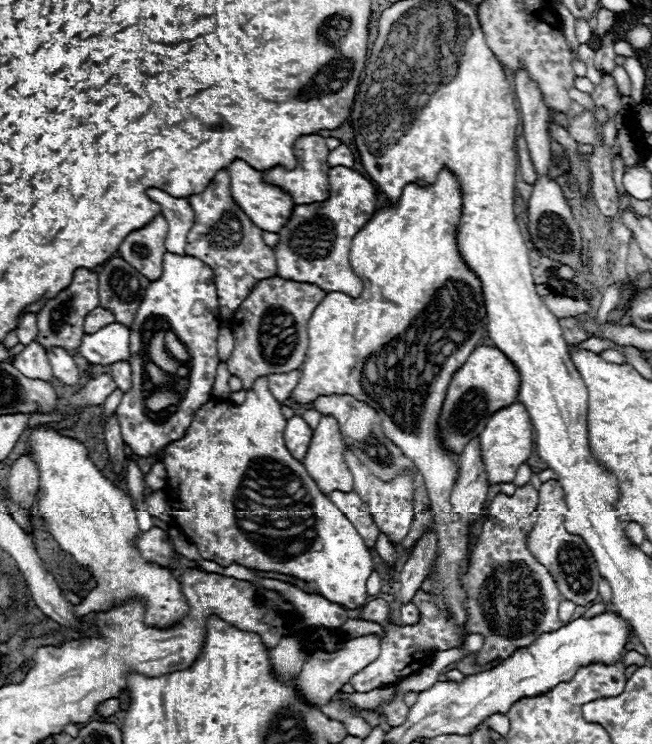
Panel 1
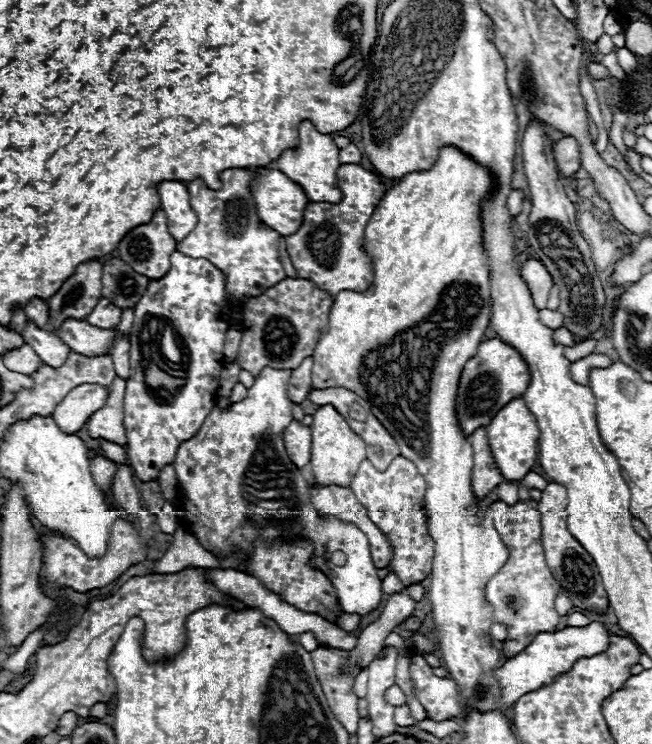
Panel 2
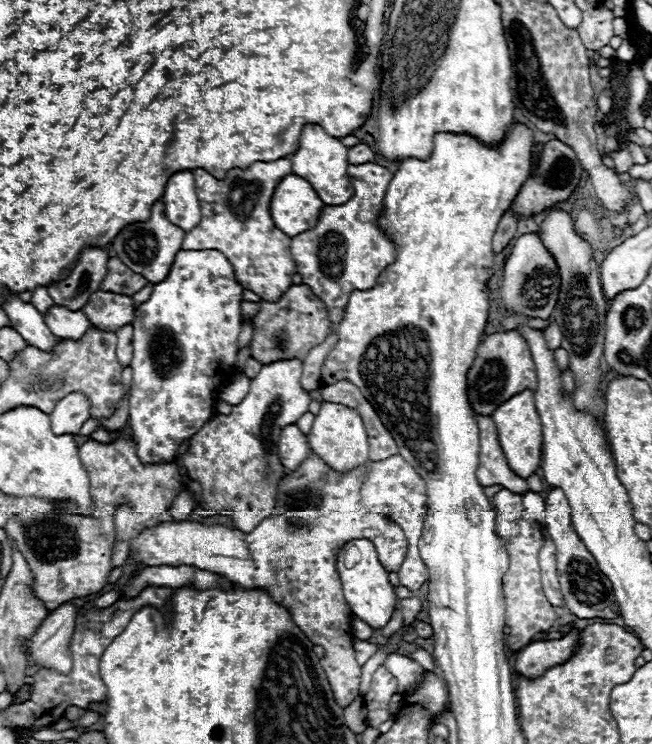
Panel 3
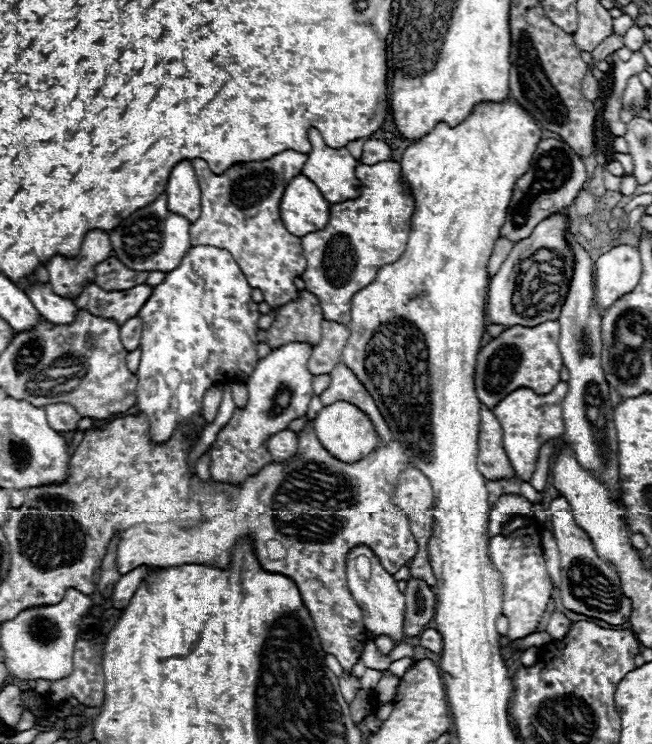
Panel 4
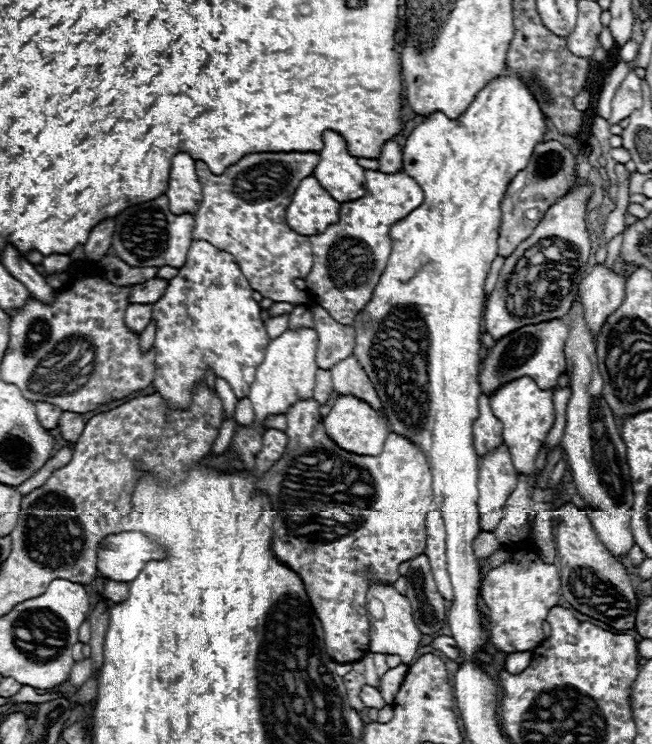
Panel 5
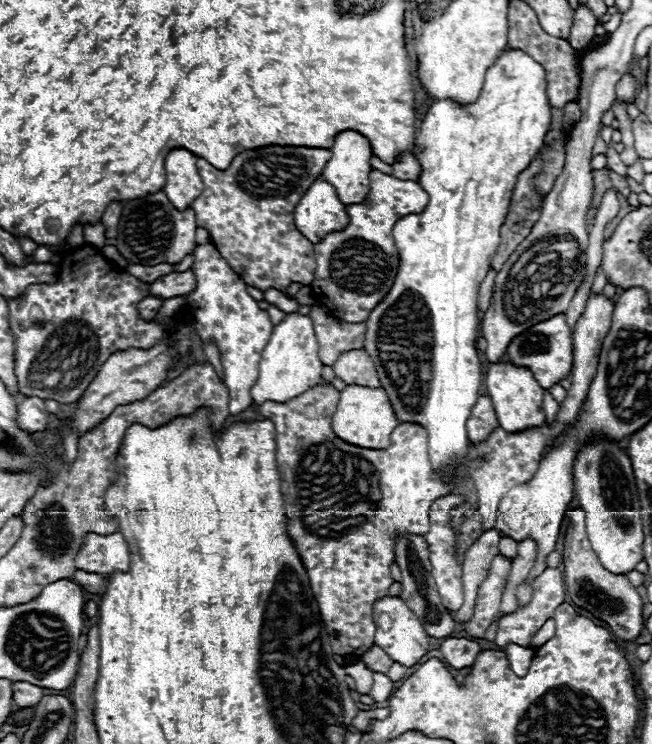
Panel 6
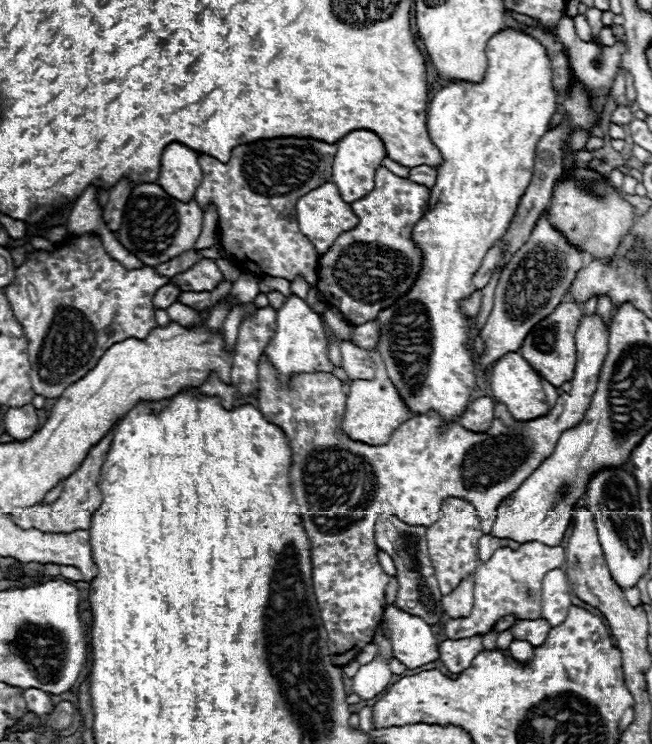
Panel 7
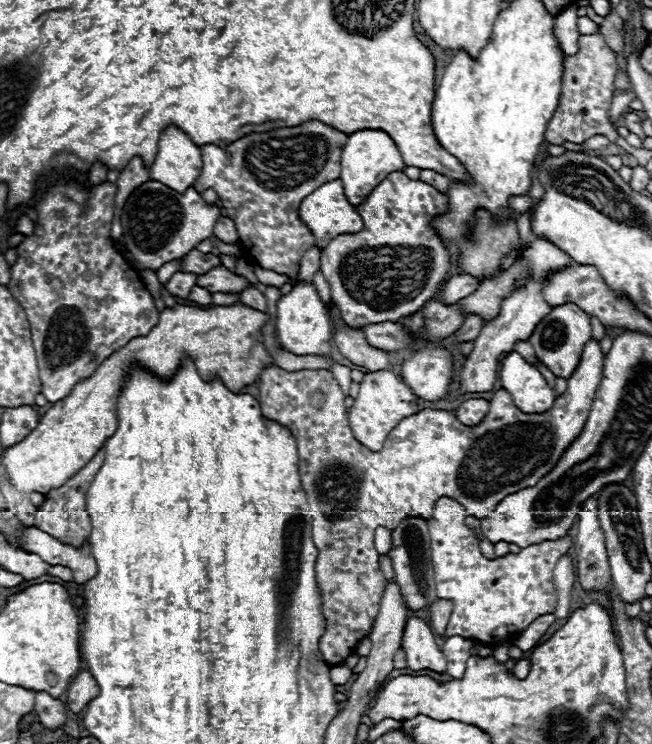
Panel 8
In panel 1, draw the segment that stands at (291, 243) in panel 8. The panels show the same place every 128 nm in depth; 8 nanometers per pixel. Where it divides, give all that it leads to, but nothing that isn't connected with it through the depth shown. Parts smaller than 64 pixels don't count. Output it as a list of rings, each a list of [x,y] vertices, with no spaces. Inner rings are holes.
[[[220,170],[204,192],[188,196],[188,202],[194,210],[194,226],[188,232],[186,256],[198,258],[212,268],[220,316],[230,318],[258,280],[276,276],[276,258],[272,248],[264,244],[262,230],[230,198],[230,176],[226,170]]]

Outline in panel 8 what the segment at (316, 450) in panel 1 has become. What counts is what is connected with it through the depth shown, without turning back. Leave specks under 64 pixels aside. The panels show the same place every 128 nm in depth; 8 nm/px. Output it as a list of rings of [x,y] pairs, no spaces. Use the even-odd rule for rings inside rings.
[[[386,370],[386,372],[370,372],[364,376],[354,406],[348,410],[348,418],[354,438],[360,444],[368,446],[370,450],[380,450],[392,428],[396,428],[398,422],[402,422],[404,418],[418,414],[418,410],[420,410],[418,400],[412,394],[412,390],[394,372]]]

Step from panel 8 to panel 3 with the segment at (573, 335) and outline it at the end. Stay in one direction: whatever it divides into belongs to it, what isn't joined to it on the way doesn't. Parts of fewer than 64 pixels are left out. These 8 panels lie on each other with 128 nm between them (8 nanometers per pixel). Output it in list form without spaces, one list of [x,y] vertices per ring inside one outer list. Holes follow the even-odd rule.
[[[554,322],[542,331],[544,332],[544,336],[546,336],[546,342],[548,342],[548,347],[551,350],[560,348],[560,344],[562,344],[562,332],[560,332],[560,328]],[[498,332],[482,340],[476,352],[476,360],[468,370],[468,402],[474,414],[492,416],[492,412],[508,398],[522,390],[536,390],[538,376],[526,340],[516,332]]]

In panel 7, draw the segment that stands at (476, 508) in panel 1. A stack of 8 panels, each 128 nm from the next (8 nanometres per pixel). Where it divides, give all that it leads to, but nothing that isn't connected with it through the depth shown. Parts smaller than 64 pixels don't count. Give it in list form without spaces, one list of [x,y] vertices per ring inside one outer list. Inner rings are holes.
[[[476,398],[458,418],[458,424],[470,432],[486,432],[494,420],[494,406],[492,398]]]

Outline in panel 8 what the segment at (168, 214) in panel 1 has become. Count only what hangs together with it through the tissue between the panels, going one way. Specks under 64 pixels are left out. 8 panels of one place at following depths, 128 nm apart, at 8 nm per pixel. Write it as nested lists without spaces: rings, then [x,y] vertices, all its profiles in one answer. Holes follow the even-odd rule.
[[[170,126],[162,132],[158,144],[158,156],[150,166],[150,180],[162,182],[178,194],[184,194],[194,186],[202,172],[200,148],[178,128]]]

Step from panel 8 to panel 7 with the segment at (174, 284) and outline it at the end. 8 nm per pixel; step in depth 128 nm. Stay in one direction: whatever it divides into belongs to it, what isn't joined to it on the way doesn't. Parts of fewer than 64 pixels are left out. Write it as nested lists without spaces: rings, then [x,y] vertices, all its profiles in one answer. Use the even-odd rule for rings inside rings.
[[[166,284],[166,286],[158,288],[156,294],[152,296],[152,306],[154,306],[154,310],[158,310],[158,308],[166,310],[168,306],[172,306],[176,302],[178,296],[180,296],[180,290],[174,284]]]

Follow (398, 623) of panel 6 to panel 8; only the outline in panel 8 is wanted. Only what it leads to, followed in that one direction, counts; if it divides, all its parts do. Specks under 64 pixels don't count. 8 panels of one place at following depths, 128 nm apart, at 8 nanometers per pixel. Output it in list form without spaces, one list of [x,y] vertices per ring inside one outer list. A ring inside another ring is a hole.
[[[410,616],[404,624],[402,634],[402,650],[406,654],[406,662],[410,670],[434,670],[446,672],[446,658],[436,644],[432,628],[416,616]]]

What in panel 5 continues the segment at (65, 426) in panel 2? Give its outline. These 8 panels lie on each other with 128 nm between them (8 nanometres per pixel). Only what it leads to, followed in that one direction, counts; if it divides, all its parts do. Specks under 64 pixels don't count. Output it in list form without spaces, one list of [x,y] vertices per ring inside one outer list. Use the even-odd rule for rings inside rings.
[[[38,402],[36,406],[38,406],[38,420],[42,422],[42,426],[46,426],[46,430],[56,428],[64,410],[62,410],[62,408],[58,408],[58,406],[46,404],[46,402]]]

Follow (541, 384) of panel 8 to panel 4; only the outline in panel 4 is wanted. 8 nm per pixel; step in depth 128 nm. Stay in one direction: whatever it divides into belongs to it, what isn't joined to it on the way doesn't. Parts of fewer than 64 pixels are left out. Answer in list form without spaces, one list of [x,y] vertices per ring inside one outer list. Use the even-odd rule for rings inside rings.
[[[558,382],[554,386],[552,392],[548,394],[534,394],[530,388],[518,388],[514,392],[510,392],[496,408],[494,414],[502,426],[502,440],[504,440],[504,450],[506,456],[514,468],[514,472],[518,474],[518,478],[522,478],[524,482],[528,482],[536,470],[536,462],[538,462],[538,454],[544,442],[548,442],[550,438],[558,438],[564,432],[564,422],[562,422],[562,400],[568,394],[568,384],[566,382]]]

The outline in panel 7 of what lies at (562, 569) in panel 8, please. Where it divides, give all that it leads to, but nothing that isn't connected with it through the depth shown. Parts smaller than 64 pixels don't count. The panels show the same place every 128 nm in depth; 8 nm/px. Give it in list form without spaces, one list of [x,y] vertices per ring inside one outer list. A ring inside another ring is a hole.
[[[562,568],[546,572],[542,580],[542,610],[550,626],[564,622],[570,606],[570,586]]]

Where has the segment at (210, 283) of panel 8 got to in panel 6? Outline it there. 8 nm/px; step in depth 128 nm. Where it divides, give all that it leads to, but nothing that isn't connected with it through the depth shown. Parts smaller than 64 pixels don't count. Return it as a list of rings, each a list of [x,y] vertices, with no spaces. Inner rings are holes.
[[[190,270],[186,272],[172,272],[168,276],[162,276],[158,280],[154,280],[150,284],[150,296],[158,296],[158,298],[174,298],[174,296],[182,296],[182,294],[188,294],[190,290],[194,290],[196,286],[196,280],[194,280],[194,274]]]

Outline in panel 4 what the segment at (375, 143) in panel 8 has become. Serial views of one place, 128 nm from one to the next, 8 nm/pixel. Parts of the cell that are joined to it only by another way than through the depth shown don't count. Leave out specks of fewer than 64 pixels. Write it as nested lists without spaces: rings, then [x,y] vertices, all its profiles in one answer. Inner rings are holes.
[[[316,128],[308,130],[308,140],[310,140],[312,150],[306,154],[308,160],[302,166],[302,174],[318,186],[318,190],[322,192],[322,196],[326,198],[326,202],[338,204],[338,202],[346,202],[346,200],[358,198],[358,194],[360,194],[360,190],[358,190],[360,182],[354,176],[354,170],[356,170],[358,162],[350,156],[350,152],[346,148],[330,148]]]

